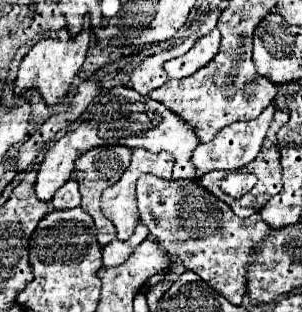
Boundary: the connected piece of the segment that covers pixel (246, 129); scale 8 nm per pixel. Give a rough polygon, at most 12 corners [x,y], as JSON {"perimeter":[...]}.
{"perimeter":[[276,108],[234,122],[206,144],[192,164],[198,176],[236,170],[260,154]]}

